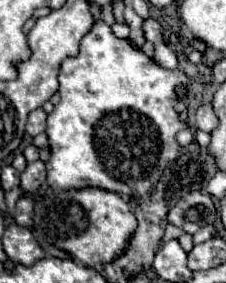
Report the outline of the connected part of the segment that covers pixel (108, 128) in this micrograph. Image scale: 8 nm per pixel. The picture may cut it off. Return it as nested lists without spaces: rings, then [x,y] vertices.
[[[99,20],[95,22],[95,26],[91,28],[91,32],[83,38],[81,42],[81,50],[75,58],[67,58],[59,70],[59,94],[61,94],[61,102],[55,106],[55,110],[49,114],[47,118],[47,138],[49,138],[49,148],[51,148],[51,158],[47,162],[47,184],[51,188],[61,188],[61,190],[81,190],[81,188],[101,188],[107,192],[115,192],[115,194],[125,194],[125,196],[133,196],[133,198],[143,198],[147,194],[153,192],[155,184],[159,182],[163,170],[169,166],[169,162],[173,162],[179,154],[179,144],[175,140],[175,134],[183,128],[189,128],[187,124],[179,122],[177,112],[173,110],[175,102],[179,102],[177,94],[175,94],[175,86],[189,86],[187,76],[181,70],[165,70],[159,64],[155,64],[151,58],[147,58],[139,48],[133,48],[133,44],[129,40],[121,40],[117,38],[111,28]]]

